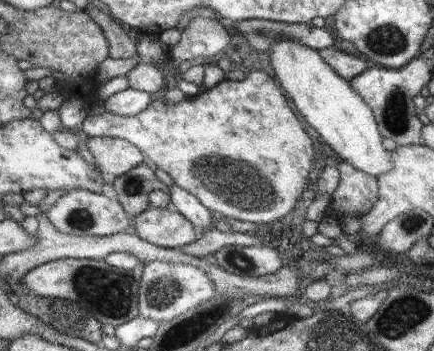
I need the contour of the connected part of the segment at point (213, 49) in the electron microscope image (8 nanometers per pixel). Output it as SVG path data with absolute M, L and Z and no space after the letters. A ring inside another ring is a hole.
M197 16L190 19L187 27L180 31L179 41L170 48L168 55L175 62L212 57L222 51L222 47L228 47L230 41L220 23Z

